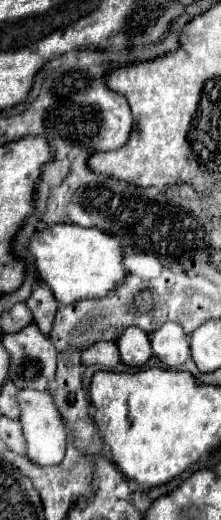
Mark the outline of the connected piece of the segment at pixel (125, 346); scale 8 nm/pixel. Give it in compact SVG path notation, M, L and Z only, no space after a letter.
M130 326L126 328L120 338L116 340L122 362L128 366L144 366L150 356L152 356L152 346L150 346L150 338L144 330Z

